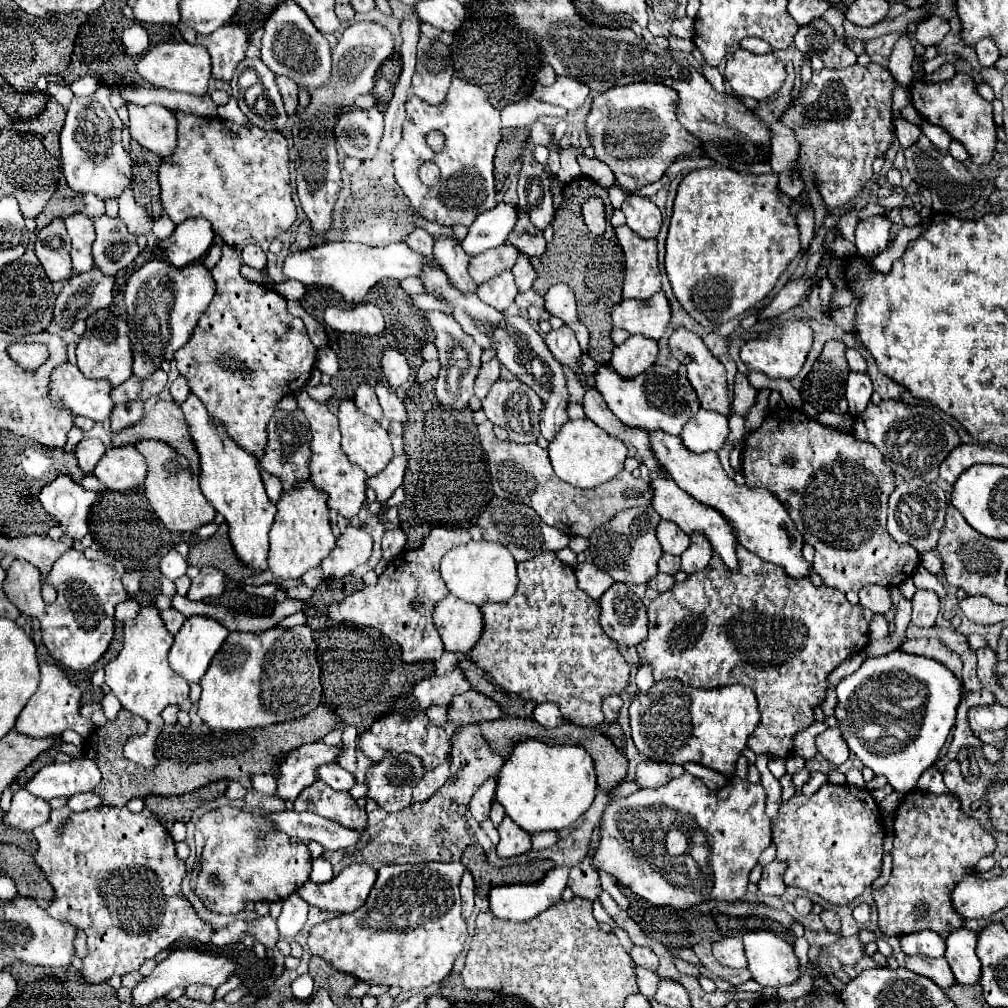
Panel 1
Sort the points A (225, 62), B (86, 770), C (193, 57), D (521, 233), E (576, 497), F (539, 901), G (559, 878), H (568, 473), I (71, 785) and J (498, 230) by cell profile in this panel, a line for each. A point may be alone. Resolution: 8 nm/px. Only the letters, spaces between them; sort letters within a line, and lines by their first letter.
A
B I
C
D
E
F G
H
J

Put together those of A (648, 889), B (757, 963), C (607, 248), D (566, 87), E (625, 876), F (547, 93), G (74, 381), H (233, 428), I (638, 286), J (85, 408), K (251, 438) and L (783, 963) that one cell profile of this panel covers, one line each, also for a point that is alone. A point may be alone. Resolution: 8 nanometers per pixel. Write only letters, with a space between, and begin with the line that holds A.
A E
B L
C
D F
G J
H K
I

